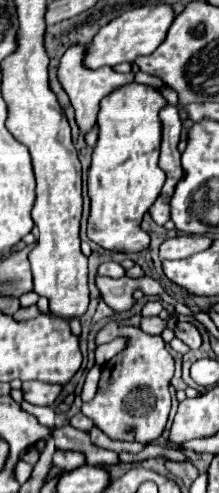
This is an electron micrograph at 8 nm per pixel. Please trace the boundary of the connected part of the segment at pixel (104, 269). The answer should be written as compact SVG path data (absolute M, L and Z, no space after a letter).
M117 262L102 263L98 268L98 274L112 278L120 278L126 274L126 270Z

